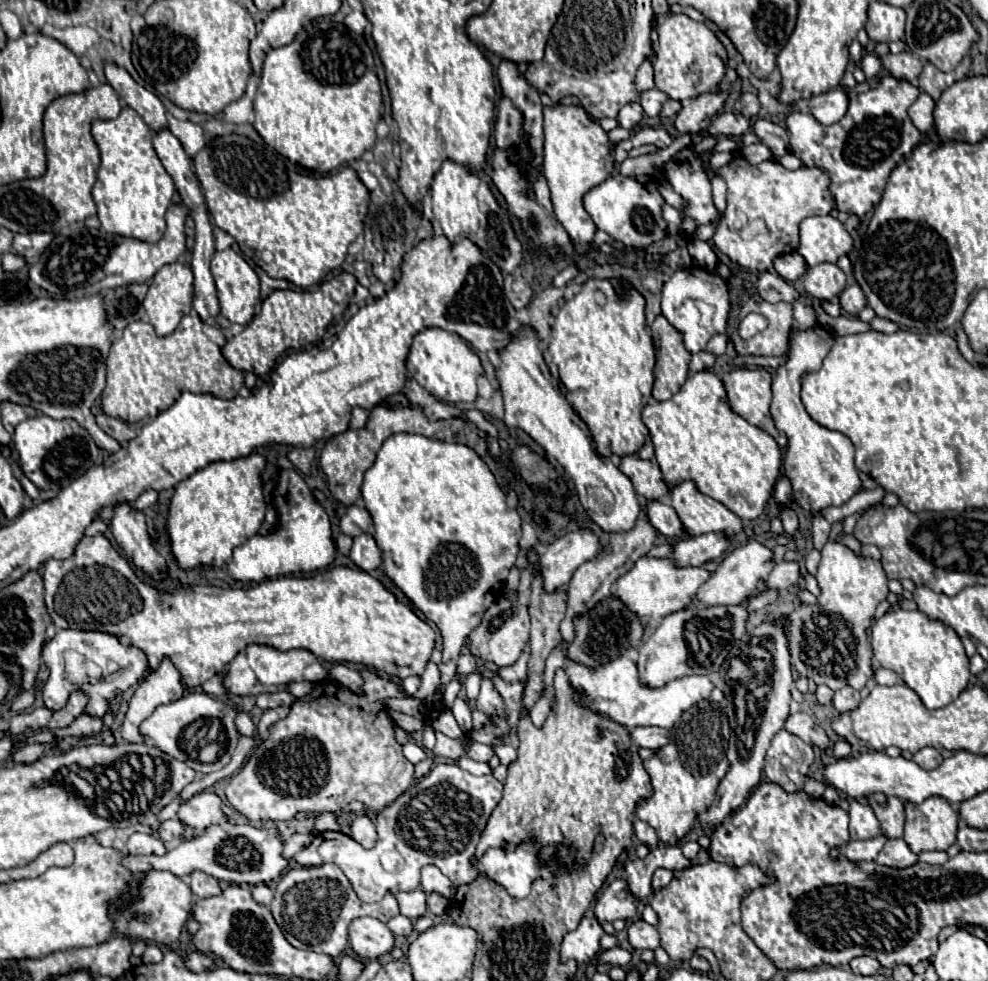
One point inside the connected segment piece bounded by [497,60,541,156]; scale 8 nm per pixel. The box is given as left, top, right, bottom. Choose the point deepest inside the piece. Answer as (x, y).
(512, 81)

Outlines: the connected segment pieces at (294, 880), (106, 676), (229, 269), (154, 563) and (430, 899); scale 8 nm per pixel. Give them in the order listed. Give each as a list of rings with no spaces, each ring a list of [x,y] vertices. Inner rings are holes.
[[[337,864],[321,866],[299,866],[281,876],[275,898],[271,902],[271,912],[287,942],[301,950],[313,950],[329,954],[331,958],[339,956],[347,944],[347,926],[357,916],[373,916],[381,922],[389,922],[399,914],[399,906],[393,894],[387,894],[381,902],[365,904],[353,892],[347,876],[337,868]]]
[[[57,630],[57,636],[43,646],[43,664],[49,670],[49,678],[43,688],[43,702],[51,712],[61,710],[71,692],[85,692],[89,702],[85,706],[85,714],[95,718],[103,718],[111,706],[111,700],[137,684],[147,672],[147,656],[133,648],[123,646],[111,634],[101,632],[79,632],[79,630]],[[65,652],[75,652],[75,662],[65,656]]]
[[[229,248],[223,252],[215,252],[215,256],[211,260],[211,274],[217,284],[221,314],[233,324],[249,324],[253,320],[257,304],[259,304],[259,278],[255,274],[255,270],[243,260],[241,254],[237,254],[235,250]]]
[[[131,502],[115,504],[113,512],[115,514],[111,520],[111,532],[117,544],[125,550],[125,554],[137,568],[151,574],[153,578],[161,578],[165,560],[157,554],[149,540],[143,512],[137,510]]]
[[[429,892],[427,894],[427,906],[429,906],[429,912],[433,912],[435,916],[443,916],[449,908],[449,902],[443,896],[437,896],[435,892]]]

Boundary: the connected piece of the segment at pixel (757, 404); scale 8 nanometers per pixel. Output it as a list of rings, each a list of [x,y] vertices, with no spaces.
[[[735,368],[723,378],[727,390],[727,404],[733,412],[743,416],[749,424],[771,434],[779,448],[787,448],[787,438],[775,428],[769,414],[771,404],[771,374],[763,368]]]

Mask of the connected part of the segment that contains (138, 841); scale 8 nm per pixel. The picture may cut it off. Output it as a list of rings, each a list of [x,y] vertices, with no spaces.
[[[133,834],[127,840],[127,852],[129,854],[157,854],[163,856],[167,850],[163,842],[151,834]]]

